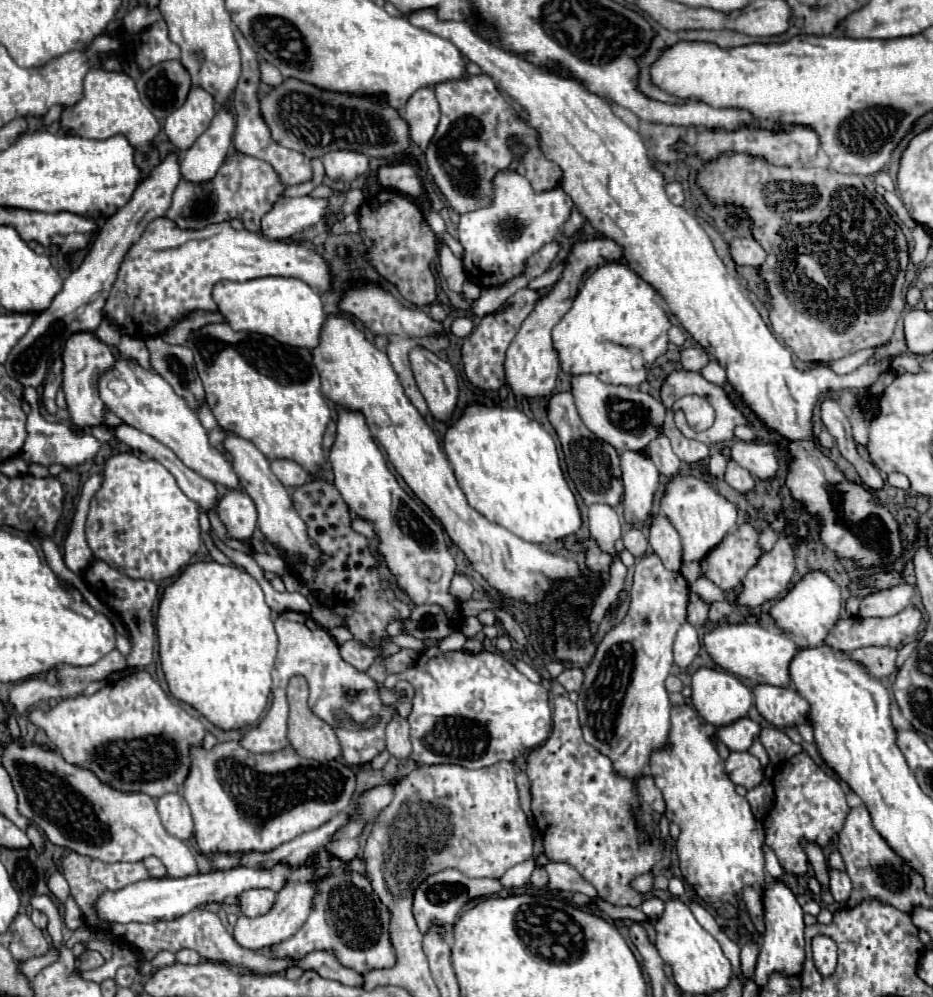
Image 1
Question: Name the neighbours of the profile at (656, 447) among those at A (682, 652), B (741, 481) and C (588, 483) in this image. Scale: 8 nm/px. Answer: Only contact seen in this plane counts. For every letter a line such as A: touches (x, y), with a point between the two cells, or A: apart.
A: apart
B: apart
C: apart

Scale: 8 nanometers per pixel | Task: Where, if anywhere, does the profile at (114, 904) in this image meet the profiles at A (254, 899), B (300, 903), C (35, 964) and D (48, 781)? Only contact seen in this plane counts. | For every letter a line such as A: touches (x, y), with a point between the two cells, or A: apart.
A: touches (255, 888)
B: touches (286, 878)
C: apart
D: touches (184, 876)

